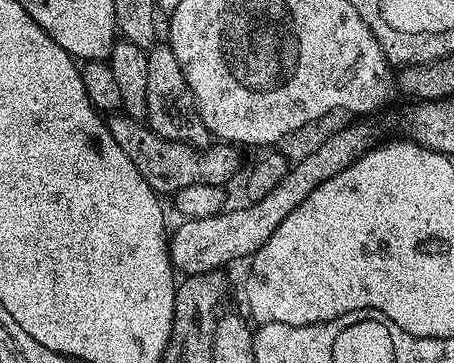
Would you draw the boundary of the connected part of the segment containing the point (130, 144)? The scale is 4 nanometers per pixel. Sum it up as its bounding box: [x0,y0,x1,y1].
[108,112,244,196]

